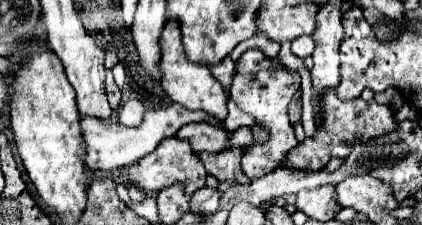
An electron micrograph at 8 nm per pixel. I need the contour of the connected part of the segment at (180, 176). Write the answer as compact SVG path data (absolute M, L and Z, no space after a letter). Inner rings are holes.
M177 137L165 139L153 153L143 157L137 165L129 167L127 173L129 173L131 183L141 187L147 193L155 193L155 191L161 191L161 189L171 187L175 183L183 183L185 185L185 193L189 197L197 189L203 189L205 187L205 179L207 179L207 171L205 171L201 159L195 155L195 151L191 151L191 145L187 141L181 141Z

